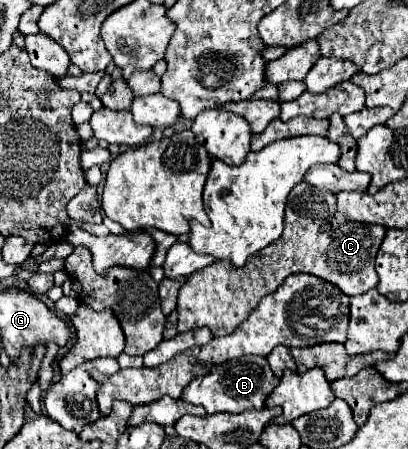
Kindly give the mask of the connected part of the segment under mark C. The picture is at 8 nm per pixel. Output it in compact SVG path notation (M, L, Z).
M300 182L288 196L284 218L288 222L276 242L250 256L242 268L230 266L228 260L216 260L208 268L188 276L178 294L178 332L208 326L214 336L232 334L266 294L274 292L286 276L298 272L318 276L338 286L346 296L358 296L376 288L378 274L374 270L374 258L386 228L378 224L348 222L336 230L332 228L322 232L318 228L318 214L332 214L334 206L336 196L332 192L324 192Z

